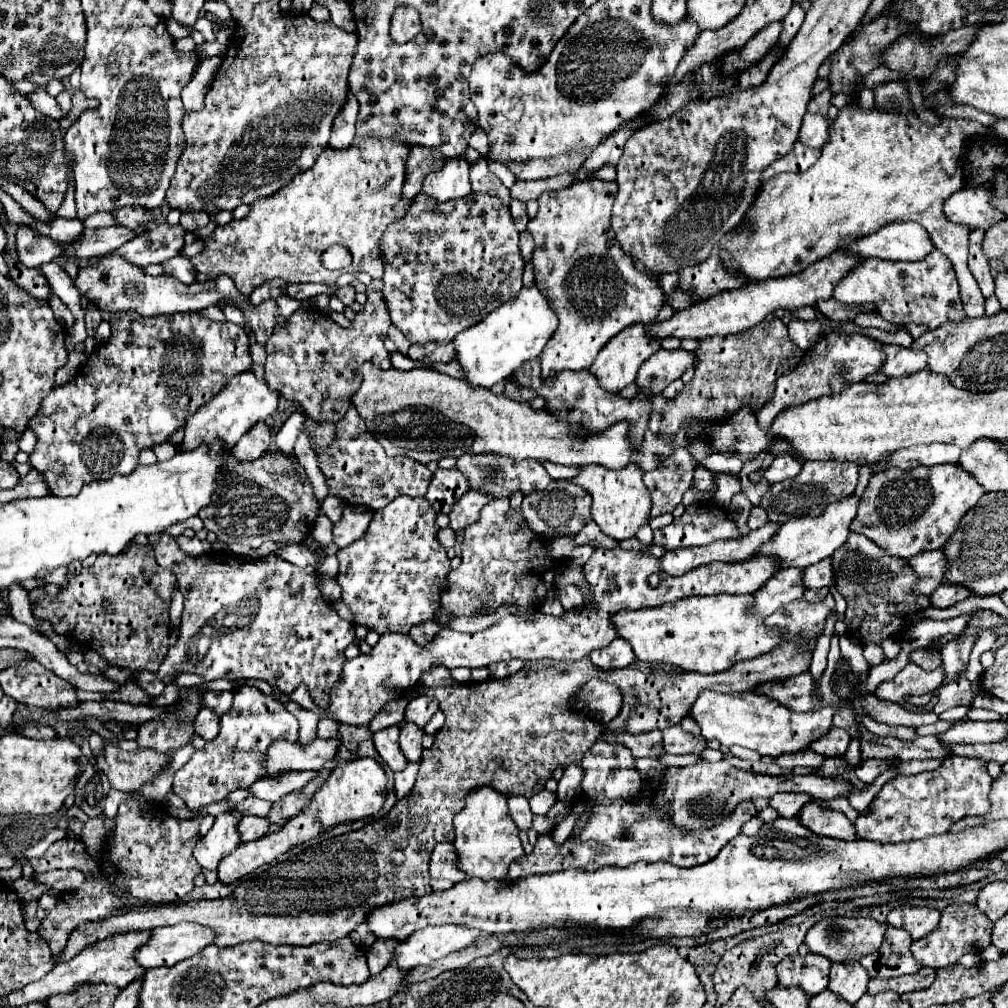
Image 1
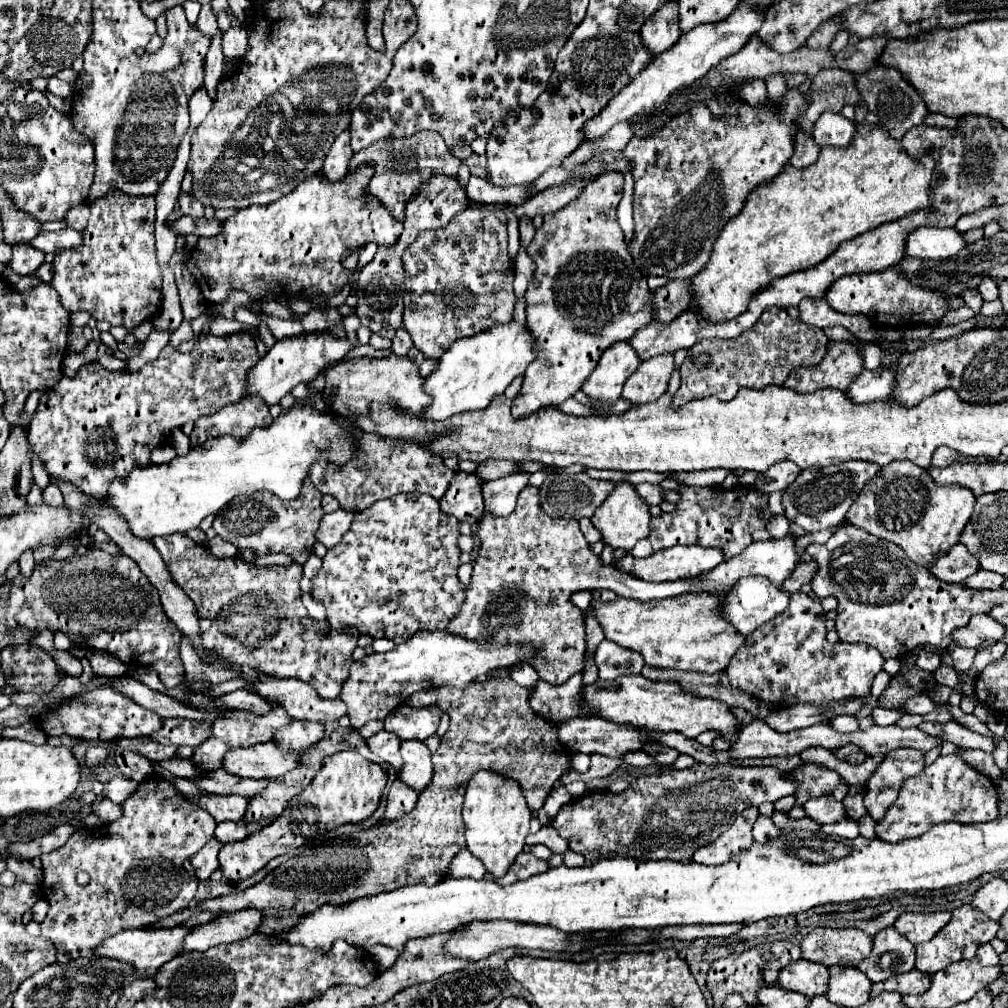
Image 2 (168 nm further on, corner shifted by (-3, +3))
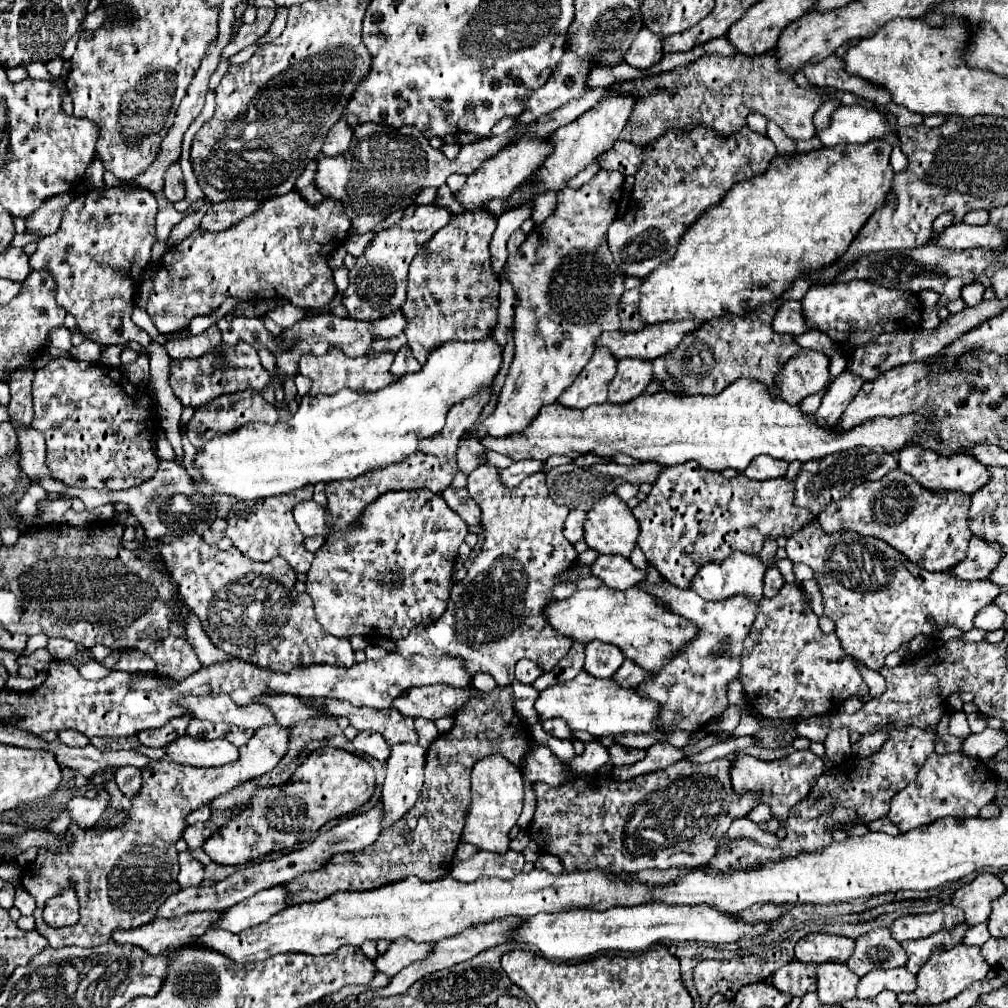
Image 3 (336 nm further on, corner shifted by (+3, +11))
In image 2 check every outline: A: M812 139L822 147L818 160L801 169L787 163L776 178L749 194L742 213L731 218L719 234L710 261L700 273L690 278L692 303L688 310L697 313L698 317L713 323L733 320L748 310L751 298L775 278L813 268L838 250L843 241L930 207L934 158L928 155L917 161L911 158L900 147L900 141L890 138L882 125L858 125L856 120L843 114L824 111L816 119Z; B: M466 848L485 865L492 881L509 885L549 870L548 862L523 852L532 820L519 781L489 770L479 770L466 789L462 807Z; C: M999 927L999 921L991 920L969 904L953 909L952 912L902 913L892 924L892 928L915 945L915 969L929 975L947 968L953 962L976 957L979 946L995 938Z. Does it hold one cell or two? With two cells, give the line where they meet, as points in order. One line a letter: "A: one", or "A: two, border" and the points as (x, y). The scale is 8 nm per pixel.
A: two, border (858, 125), (852, 141), (848, 145), (844, 147), (825, 145), (822, 147)
B: two, border (522, 852), (510, 863), (503, 875), (498, 877), (489, 875)
C: two, border (952, 912), (948, 922), (937, 933), (927, 941), (922, 941), (915, 945)

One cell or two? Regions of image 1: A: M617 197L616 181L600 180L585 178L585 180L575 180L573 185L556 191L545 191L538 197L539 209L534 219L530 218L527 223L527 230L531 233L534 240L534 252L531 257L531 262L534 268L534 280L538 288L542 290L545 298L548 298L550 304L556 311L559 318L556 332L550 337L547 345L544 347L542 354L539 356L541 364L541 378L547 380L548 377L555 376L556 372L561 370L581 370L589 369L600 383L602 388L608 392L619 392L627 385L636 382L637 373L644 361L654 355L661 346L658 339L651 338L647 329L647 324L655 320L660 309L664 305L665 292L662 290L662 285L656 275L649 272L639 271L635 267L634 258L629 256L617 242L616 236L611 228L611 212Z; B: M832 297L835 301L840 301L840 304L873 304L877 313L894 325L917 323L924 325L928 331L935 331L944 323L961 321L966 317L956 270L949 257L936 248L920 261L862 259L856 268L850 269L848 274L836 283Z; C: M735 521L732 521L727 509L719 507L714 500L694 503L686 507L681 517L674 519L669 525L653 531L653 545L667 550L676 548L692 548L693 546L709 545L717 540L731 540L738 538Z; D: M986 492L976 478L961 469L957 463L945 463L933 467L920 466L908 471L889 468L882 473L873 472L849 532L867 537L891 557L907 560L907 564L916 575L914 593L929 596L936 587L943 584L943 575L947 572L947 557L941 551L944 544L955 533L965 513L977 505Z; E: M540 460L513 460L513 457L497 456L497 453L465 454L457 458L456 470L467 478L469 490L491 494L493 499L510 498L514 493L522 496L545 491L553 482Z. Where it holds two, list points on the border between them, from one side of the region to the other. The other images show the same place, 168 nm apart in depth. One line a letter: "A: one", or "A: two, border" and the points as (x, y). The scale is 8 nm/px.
A: two, border (646, 324), (632, 323), (618, 332), (597, 353), (589, 368)
B: one
C: one
D: two, border (941, 549), (920, 551), (907, 560)
E: one

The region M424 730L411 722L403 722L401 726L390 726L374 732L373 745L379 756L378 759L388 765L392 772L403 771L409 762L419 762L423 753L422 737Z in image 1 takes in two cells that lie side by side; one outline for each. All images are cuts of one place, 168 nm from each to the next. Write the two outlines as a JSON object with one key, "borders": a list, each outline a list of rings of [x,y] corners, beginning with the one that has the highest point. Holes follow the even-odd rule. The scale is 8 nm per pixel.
{"borders":[[[[411,722],[399,726],[399,744],[409,762],[419,762],[423,753],[422,737],[424,730]]],[[[399,726],[385,727],[374,732],[373,745],[379,756],[378,759],[388,765],[392,772],[403,771],[409,763],[399,744]]]]}

